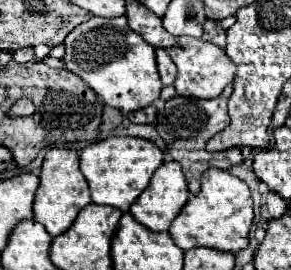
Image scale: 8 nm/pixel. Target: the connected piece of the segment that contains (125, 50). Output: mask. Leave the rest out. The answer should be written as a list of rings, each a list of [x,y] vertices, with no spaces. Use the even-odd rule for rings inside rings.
[[[91,17],[77,25],[65,37],[65,65],[71,73],[81,77],[97,95],[103,97],[105,105],[111,105],[123,113],[139,111],[153,105],[163,89],[157,73],[155,49],[127,25],[127,17]]]

